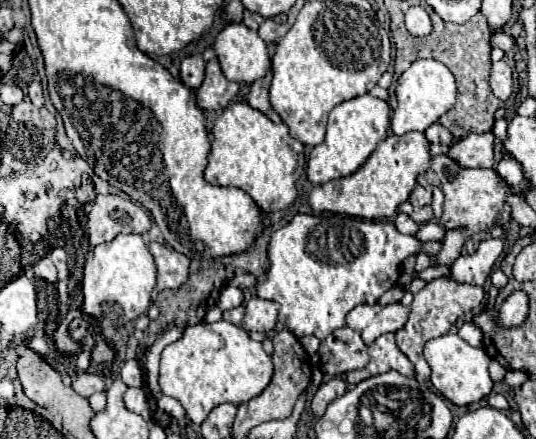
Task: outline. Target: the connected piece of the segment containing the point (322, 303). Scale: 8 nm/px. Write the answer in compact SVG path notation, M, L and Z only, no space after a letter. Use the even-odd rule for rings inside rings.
M295 215L291 223L273 233L269 243L269 271L263 283L257 283L257 295L281 305L279 321L291 329L295 337L315 335L325 339L329 333L345 325L345 315L355 305L373 305L379 297L397 285L399 265L403 259L421 253L421 241L413 235L397 233L393 221L365 221L347 215Z

